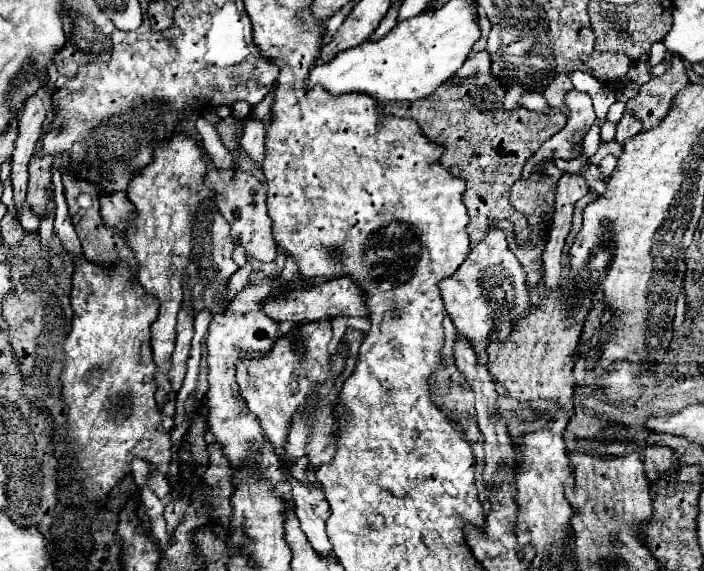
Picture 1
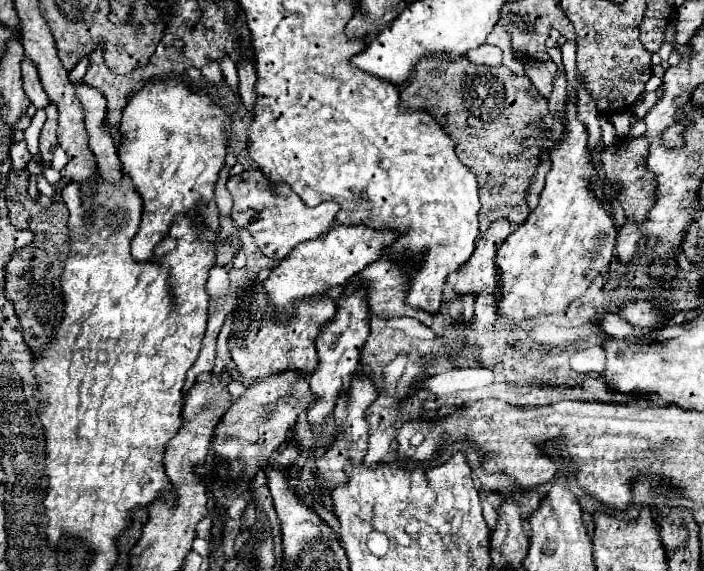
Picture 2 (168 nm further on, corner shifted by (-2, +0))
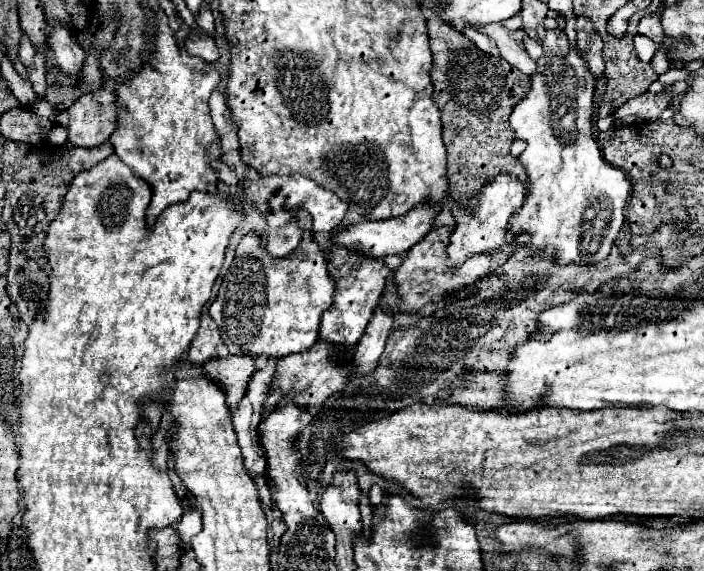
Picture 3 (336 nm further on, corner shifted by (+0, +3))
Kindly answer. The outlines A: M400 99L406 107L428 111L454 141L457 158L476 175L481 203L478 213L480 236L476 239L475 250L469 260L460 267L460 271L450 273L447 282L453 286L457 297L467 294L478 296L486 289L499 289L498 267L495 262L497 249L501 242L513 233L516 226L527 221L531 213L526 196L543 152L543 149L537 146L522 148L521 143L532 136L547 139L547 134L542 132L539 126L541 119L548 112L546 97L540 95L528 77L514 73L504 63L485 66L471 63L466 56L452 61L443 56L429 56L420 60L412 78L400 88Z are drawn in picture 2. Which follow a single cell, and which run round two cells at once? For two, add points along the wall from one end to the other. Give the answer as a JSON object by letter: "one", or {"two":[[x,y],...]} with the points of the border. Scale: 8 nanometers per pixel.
{"A":{"two":[[515,226],[507,218],[497,218],[480,235]]}}

